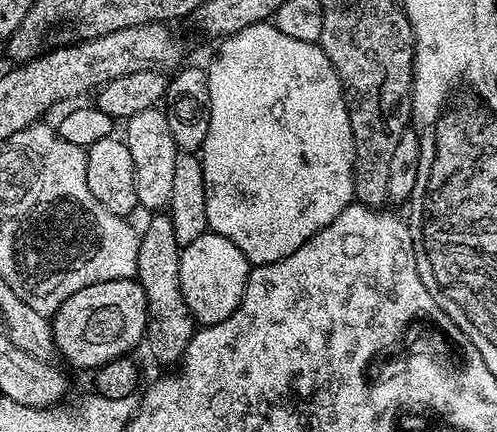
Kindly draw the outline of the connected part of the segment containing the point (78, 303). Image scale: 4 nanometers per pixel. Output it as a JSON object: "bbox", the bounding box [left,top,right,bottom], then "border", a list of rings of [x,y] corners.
{"bbox":[50,278,147,372],"border":[[[135,278],[94,282],[81,292],[73,292],[50,319],[55,349],[60,359],[88,372],[109,360],[132,353],[135,345],[144,341],[147,333],[147,301],[145,292]]]}

